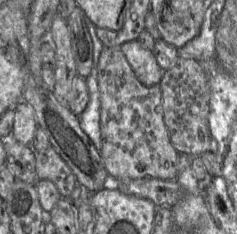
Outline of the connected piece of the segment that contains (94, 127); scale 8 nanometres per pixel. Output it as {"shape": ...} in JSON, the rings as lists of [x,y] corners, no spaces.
{"shape":[[[85,16],[93,44],[93,62],[91,72],[85,78],[89,92],[89,101],[85,110],[79,115],[79,123],[82,130],[87,134],[97,151],[102,149],[100,131],[100,92],[98,87],[98,62],[103,44],[96,34],[95,25]]]}

